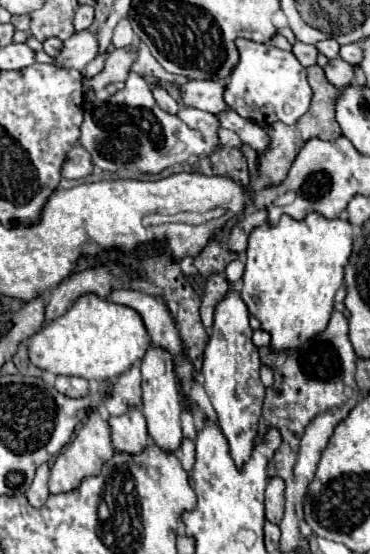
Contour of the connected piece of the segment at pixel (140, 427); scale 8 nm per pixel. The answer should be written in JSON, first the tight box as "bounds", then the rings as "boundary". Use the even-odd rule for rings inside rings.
{"bounds":[109,406,151,454],"boundary":[[[135,406],[129,408],[129,412],[125,412],[121,416],[111,416],[109,424],[111,424],[113,446],[117,450],[123,450],[129,454],[139,454],[145,446],[151,444],[145,416]]]}

